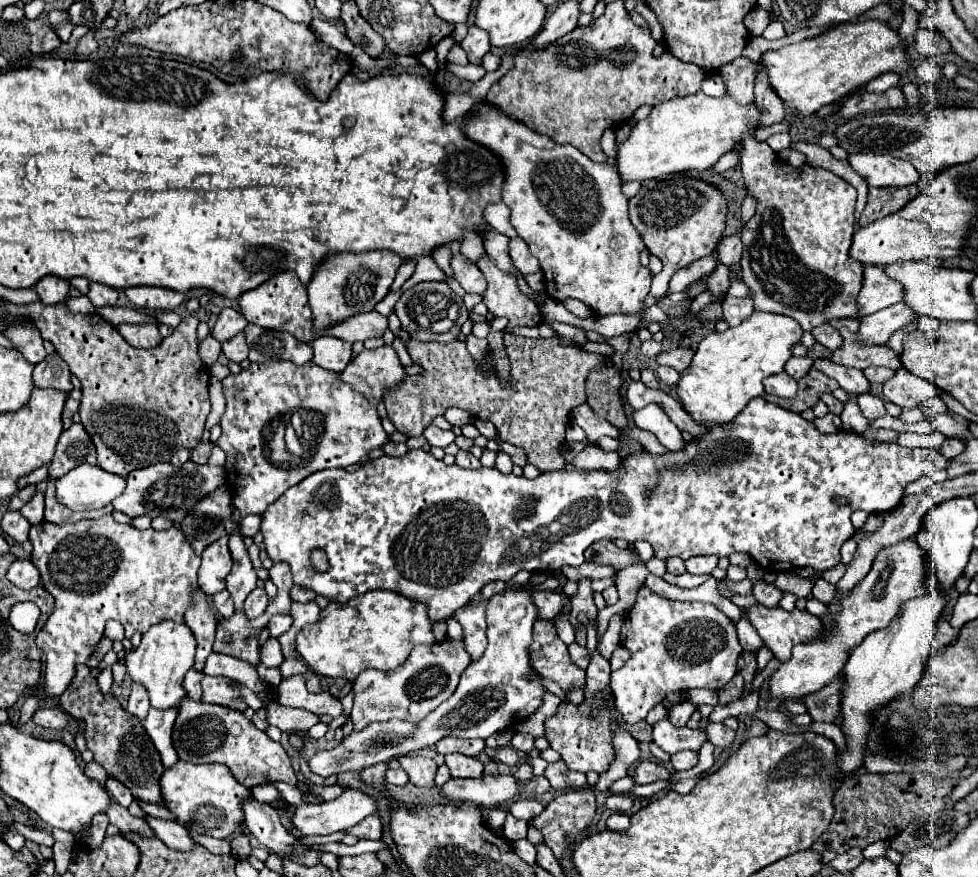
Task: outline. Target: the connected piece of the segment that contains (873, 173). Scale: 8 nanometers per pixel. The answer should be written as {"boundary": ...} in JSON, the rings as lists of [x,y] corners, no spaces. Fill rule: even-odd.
{"boundary":[[[850,154],[848,162],[870,186],[908,186],[920,180],[920,174],[912,164],[888,154]]]}

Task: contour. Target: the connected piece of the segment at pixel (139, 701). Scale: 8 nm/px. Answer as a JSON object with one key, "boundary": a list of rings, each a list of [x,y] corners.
{"boundary":[[[132,684],[132,692],[126,702],[126,712],[136,716],[140,722],[144,722],[148,716],[148,710],[150,710],[150,702],[148,702],[146,690],[140,684]]]}

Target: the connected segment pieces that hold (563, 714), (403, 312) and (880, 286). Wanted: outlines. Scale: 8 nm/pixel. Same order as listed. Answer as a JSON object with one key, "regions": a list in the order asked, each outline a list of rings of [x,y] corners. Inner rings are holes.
{"regions":[[[[596,696],[594,704],[560,704],[558,712],[546,720],[546,740],[550,746],[562,756],[566,766],[576,772],[606,772],[610,762],[614,760],[614,750],[612,750],[612,736],[610,736],[610,712],[602,708],[600,696]],[[586,714],[600,714],[600,722],[588,718]]],[[[420,282],[412,286],[400,296],[394,312],[402,322],[402,330],[406,330],[414,340],[420,340],[420,342],[442,342],[442,344],[456,342],[462,324],[468,320],[468,310],[464,306],[464,300],[446,282]],[[440,320],[452,322],[452,326],[444,330],[444,336],[438,336],[438,332],[434,332],[434,322],[440,322]]],[[[876,266],[864,268],[864,282],[858,296],[862,316],[874,314],[902,300],[904,300],[904,288],[900,288],[896,280],[888,280],[888,276],[884,276],[884,268]]]]}

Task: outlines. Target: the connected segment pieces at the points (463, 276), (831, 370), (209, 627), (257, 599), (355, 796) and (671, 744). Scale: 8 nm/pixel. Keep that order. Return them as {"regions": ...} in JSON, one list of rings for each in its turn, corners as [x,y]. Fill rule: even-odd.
{"regions":[[[[454,254],[452,256],[452,268],[454,268],[456,280],[462,284],[462,288],[466,292],[484,294],[486,280],[484,280],[484,274],[480,272],[480,268],[474,262],[470,262],[468,258],[464,258],[462,254]]],[[[818,358],[814,360],[814,368],[824,372],[826,376],[834,378],[840,388],[844,388],[846,392],[854,392],[854,394],[862,394],[870,388],[870,382],[866,380],[866,376],[860,370],[852,370],[852,368],[844,368],[840,364],[832,364],[828,358]]],[[[196,592],[194,594],[194,606],[188,608],[186,612],[186,626],[194,632],[198,648],[196,648],[196,658],[194,658],[194,668],[196,672],[204,670],[206,658],[212,654],[212,640],[216,634],[216,616],[210,610],[208,602],[206,602],[206,594],[204,592]]],[[[256,588],[244,600],[244,614],[248,614],[250,620],[258,618],[260,614],[264,614],[266,606],[268,606],[268,596],[266,596],[264,588]]],[[[344,790],[336,800],[298,806],[296,816],[292,818],[294,836],[326,836],[338,830],[352,828],[360,824],[366,816],[378,812],[378,802],[374,796],[360,790]]],[[[666,718],[654,724],[652,742],[660,746],[668,754],[676,754],[680,750],[700,750],[700,746],[708,740],[706,728],[704,730],[690,730],[678,728],[670,724]]]]}

